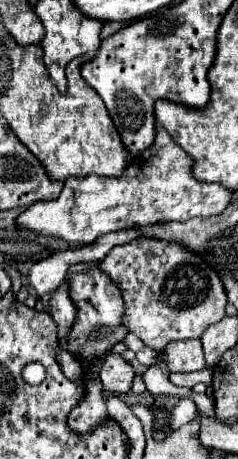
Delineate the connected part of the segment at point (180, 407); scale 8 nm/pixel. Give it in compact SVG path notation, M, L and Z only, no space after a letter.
M181 399L181 401L169 411L169 413L171 413L171 423L169 423L165 429L155 431L155 433L153 433L153 439L155 439L155 441L165 439L171 431L175 431L175 429L179 429L181 425L189 423L189 421L195 417L195 411L197 411L197 407L195 407L195 403L193 403L191 399Z

